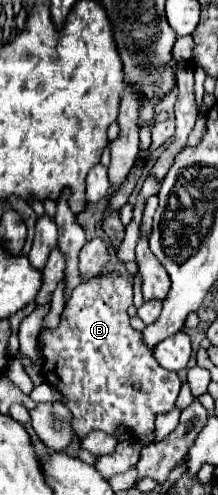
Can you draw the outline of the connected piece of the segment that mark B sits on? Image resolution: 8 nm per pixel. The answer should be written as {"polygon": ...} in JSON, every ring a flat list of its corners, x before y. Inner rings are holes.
{"polygon":[[103,273,87,283,81,283,71,293,65,311,61,315,61,323,57,329,41,329,39,343,43,351,43,375,45,381,61,395,61,403,71,411,73,421,71,427,75,435,85,439,91,431,103,431,107,435,117,435,119,427,127,427,135,437,149,435,155,429,155,417,159,413,169,413,175,407,181,379,177,373,163,369,153,357,143,341,139,339,139,331,129,325,127,309,133,303,133,287,131,283,117,273]]}

